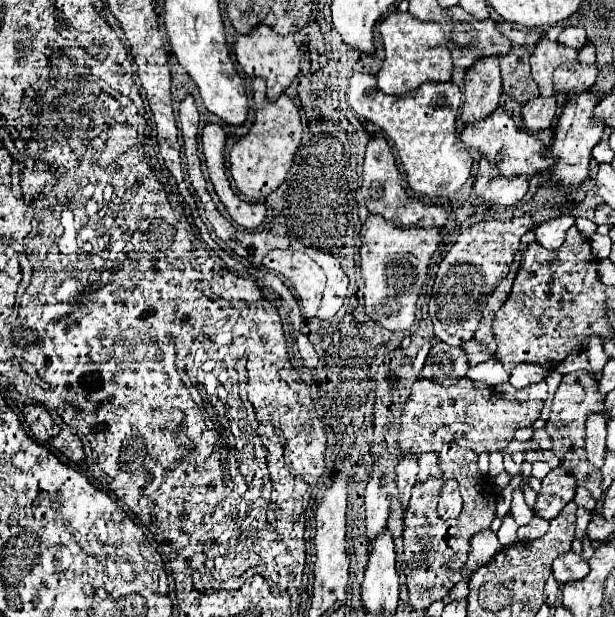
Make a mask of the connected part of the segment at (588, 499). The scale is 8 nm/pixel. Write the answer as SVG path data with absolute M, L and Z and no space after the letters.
M579 487L579 489L577 489L577 493L575 493L575 499L573 499L573 503L575 503L577 507L583 507L583 509L587 509L587 511L593 511L597 501L591 497L591 493L589 493L587 489Z

